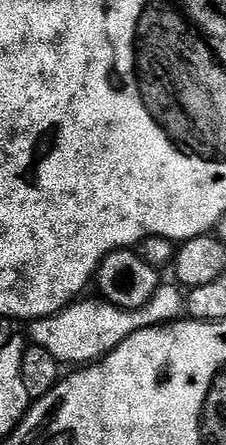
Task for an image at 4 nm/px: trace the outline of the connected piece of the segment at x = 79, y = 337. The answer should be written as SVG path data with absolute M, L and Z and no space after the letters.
M163 290L156 291L154 297L145 307L137 311L123 311L113 303L106 303L99 298L81 298L73 301L57 313L48 315L45 319L31 320L32 327L31 342L37 347L46 349L61 363L80 363L76 365L91 365L104 356L109 355L126 337L138 333L147 327L158 327L173 322L174 315L168 312L168 299Z

